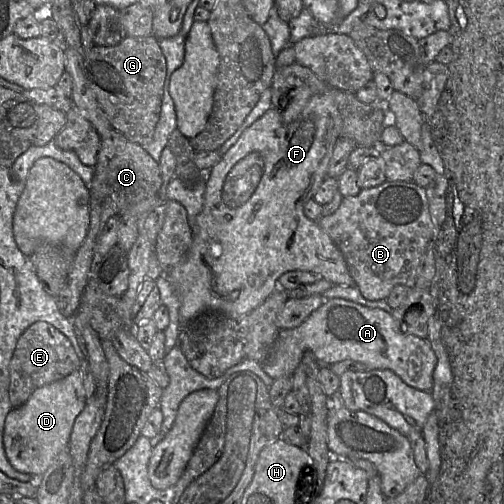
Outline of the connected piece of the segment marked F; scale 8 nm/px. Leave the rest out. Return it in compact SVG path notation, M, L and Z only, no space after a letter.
M315 95L313 96L291 123L285 123L274 108L266 111L258 120L243 131L238 141L222 155L220 161L210 169L209 178L206 183L204 202L201 212L193 219L189 219L189 225L192 231L192 243L187 251L185 259L172 269L162 271L161 276L170 283L173 290L180 300L180 327L189 325L193 320L206 312L216 312L224 314L230 318L239 319L252 310L260 306L277 288L277 280L279 277L289 271L306 271L318 275L321 279L325 279L334 285L339 286L355 286L347 268L342 252L333 242L330 236L324 232L317 224L317 221L308 219L303 211L303 204L308 199L314 200L314 195L323 180L327 176L327 168L332 155L333 147L340 137L342 129L342 117L338 110L337 104L331 95Z

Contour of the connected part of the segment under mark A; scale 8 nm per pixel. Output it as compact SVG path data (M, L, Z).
M333 298L324 303L301 324L305 348L322 365L343 360L365 364L369 369L388 369L407 385L430 391L437 357L427 338L404 333L393 316L382 309Z

